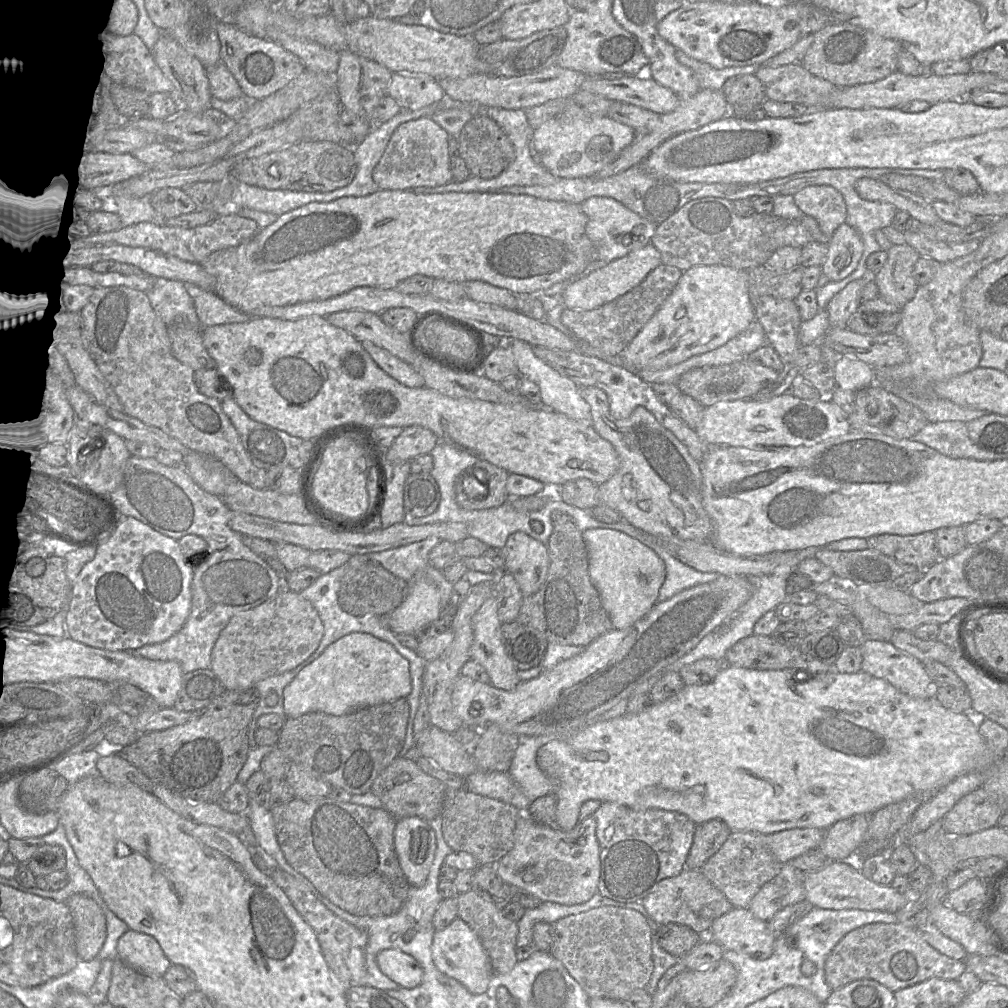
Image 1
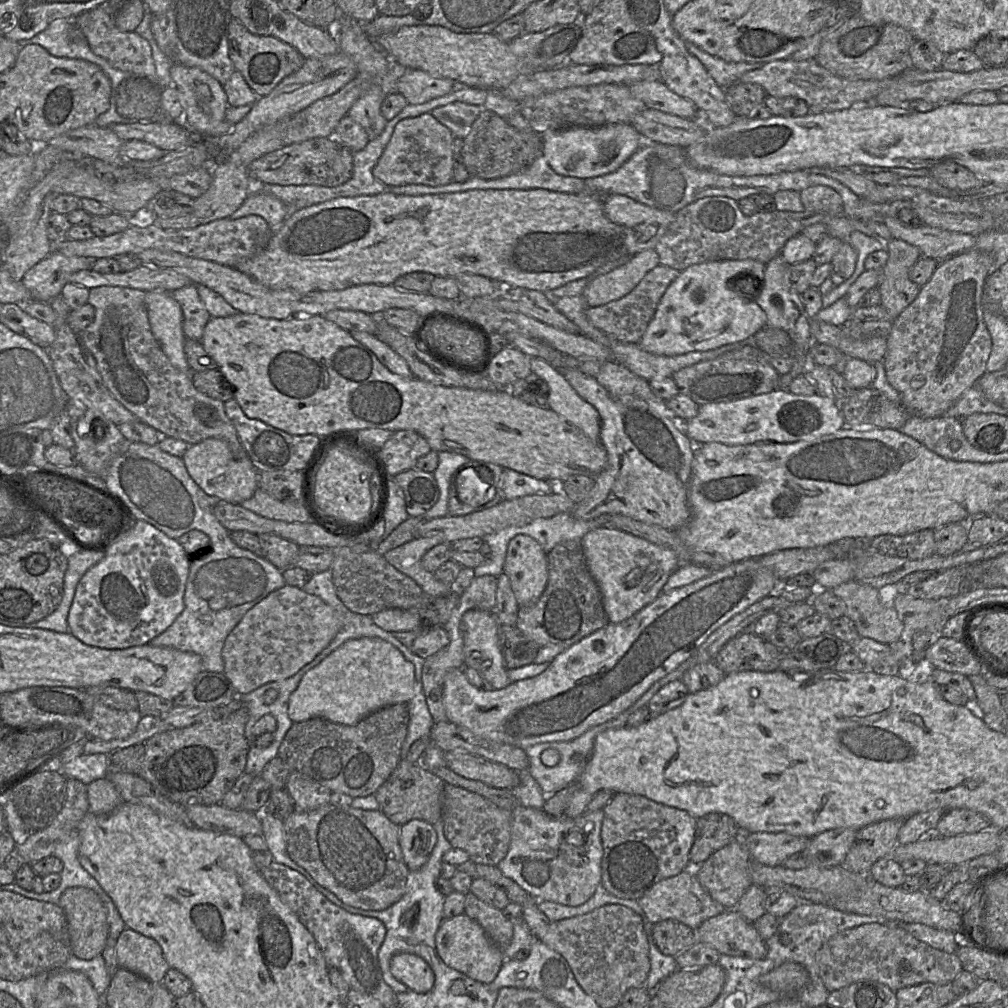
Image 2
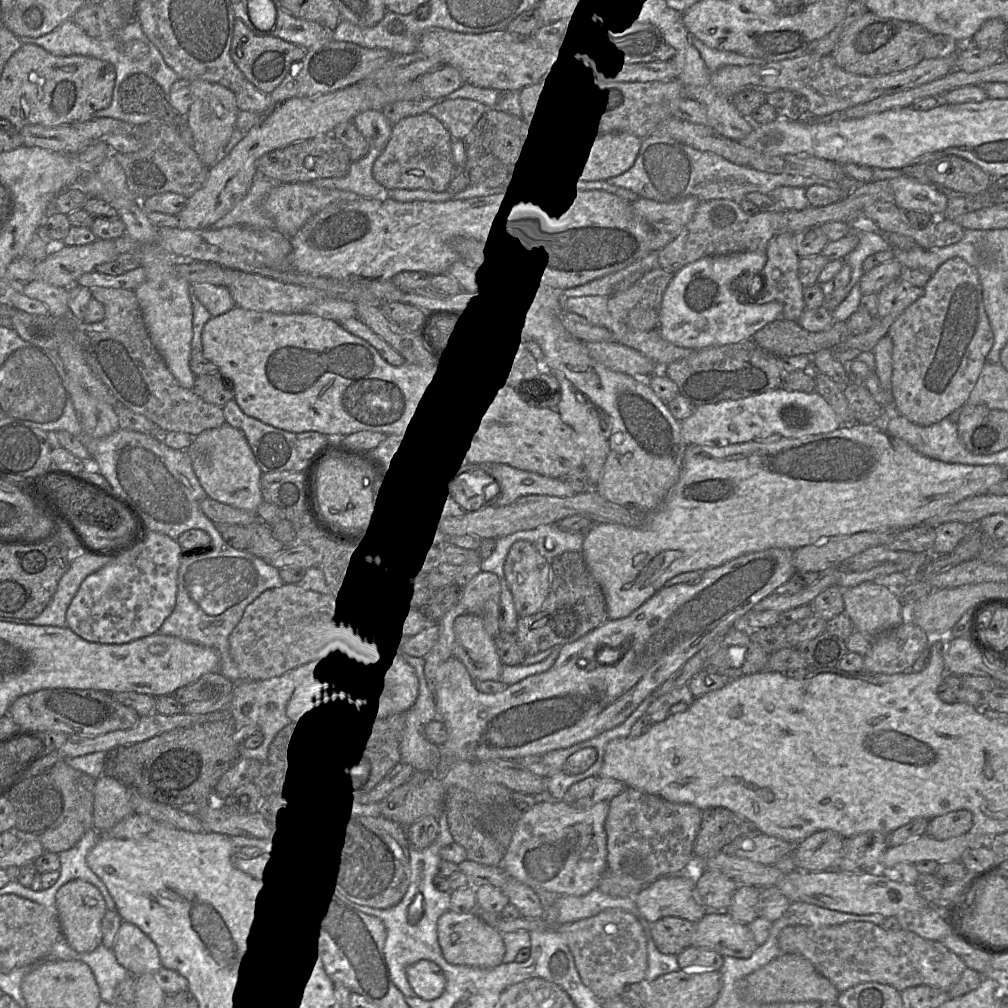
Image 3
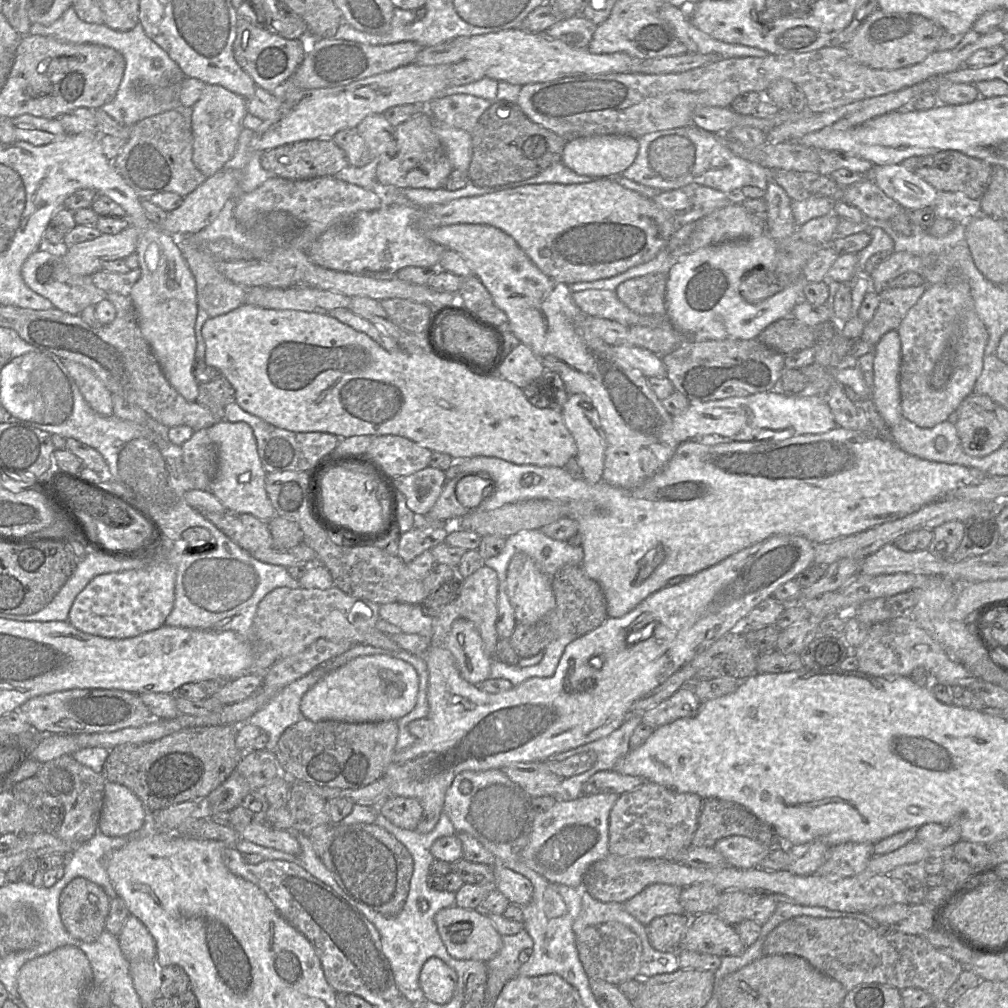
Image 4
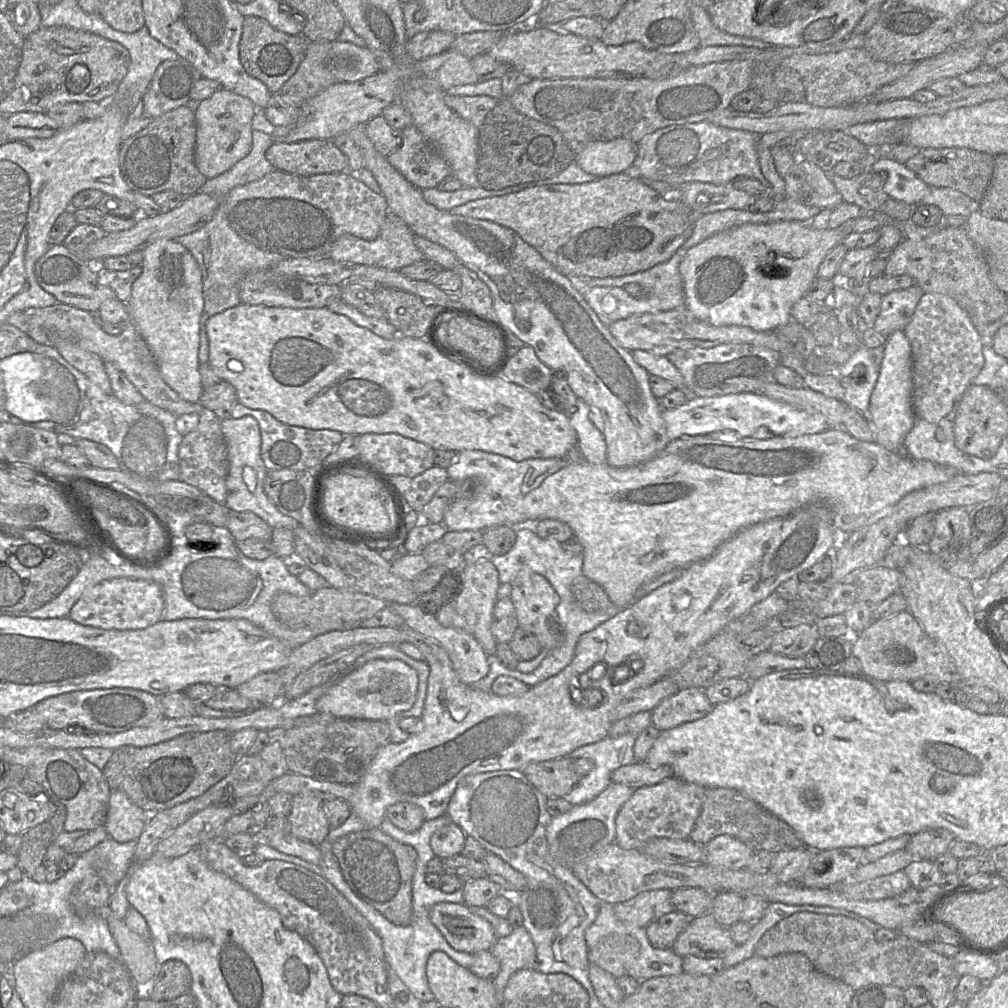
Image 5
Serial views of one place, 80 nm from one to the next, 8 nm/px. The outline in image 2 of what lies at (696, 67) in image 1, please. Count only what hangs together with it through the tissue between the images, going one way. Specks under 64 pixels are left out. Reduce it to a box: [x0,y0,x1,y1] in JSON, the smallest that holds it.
[687,43,766,88]

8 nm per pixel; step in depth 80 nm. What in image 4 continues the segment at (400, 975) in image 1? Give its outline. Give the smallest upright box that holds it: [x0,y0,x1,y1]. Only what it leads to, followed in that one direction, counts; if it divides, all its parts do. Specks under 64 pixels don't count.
[419,957,456,1003]

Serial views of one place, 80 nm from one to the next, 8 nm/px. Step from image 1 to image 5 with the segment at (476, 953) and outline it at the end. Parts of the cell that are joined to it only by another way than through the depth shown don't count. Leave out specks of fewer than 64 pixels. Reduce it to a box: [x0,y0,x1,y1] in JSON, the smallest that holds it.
[429,902,498,952]

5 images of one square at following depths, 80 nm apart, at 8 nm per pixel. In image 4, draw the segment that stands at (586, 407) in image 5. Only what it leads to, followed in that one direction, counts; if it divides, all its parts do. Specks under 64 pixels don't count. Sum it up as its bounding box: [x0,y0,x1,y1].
[561,394,606,484]

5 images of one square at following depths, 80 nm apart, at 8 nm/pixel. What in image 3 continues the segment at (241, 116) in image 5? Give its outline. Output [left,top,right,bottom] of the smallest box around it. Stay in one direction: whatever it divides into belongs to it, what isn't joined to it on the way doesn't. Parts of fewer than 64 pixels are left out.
[185,80,240,167]

